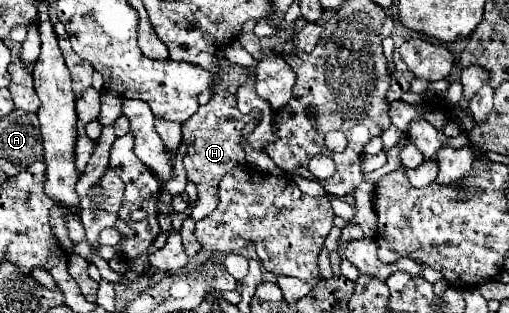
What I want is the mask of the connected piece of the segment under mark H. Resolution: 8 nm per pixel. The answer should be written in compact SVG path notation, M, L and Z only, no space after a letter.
M221 90L211 96L211 100L205 106L199 106L195 116L191 116L187 122L181 124L183 128L183 142L187 144L187 154L183 156L185 172L191 182L195 182L199 190L197 206L191 212L193 220L203 220L205 214L211 214L219 204L219 182L223 176L237 168L239 162L247 162L245 148L243 148L243 134L241 130L249 124L261 118L261 110L253 110L251 114L241 114L237 110L237 98L235 94Z

